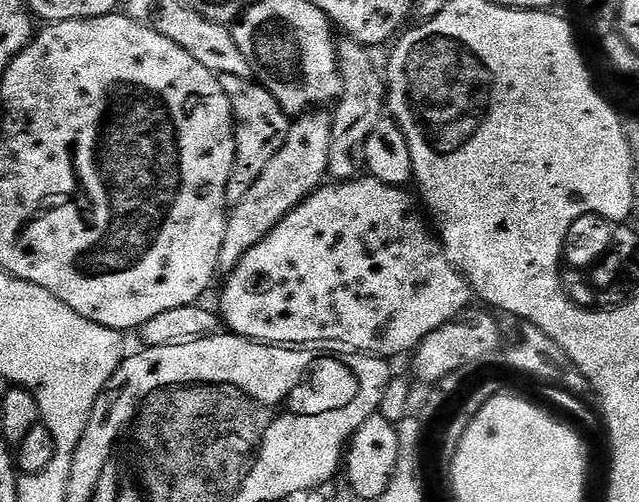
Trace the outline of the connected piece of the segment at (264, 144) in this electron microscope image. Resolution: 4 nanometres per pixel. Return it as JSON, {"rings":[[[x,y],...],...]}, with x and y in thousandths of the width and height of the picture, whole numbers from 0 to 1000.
{"rings":[[[366,147],[344,153],[347,179],[354,179],[354,195],[360,195],[363,237],[369,241],[369,313],[360,339],[360,363],[354,363],[354,394],[358,408],[379,402],[387,382],[410,355],[410,339],[423,325],[423,315],[441,299],[448,283],[448,267],[454,253],[454,233],[435,211],[435,195],[423,187],[399,157],[366,155]]]}

